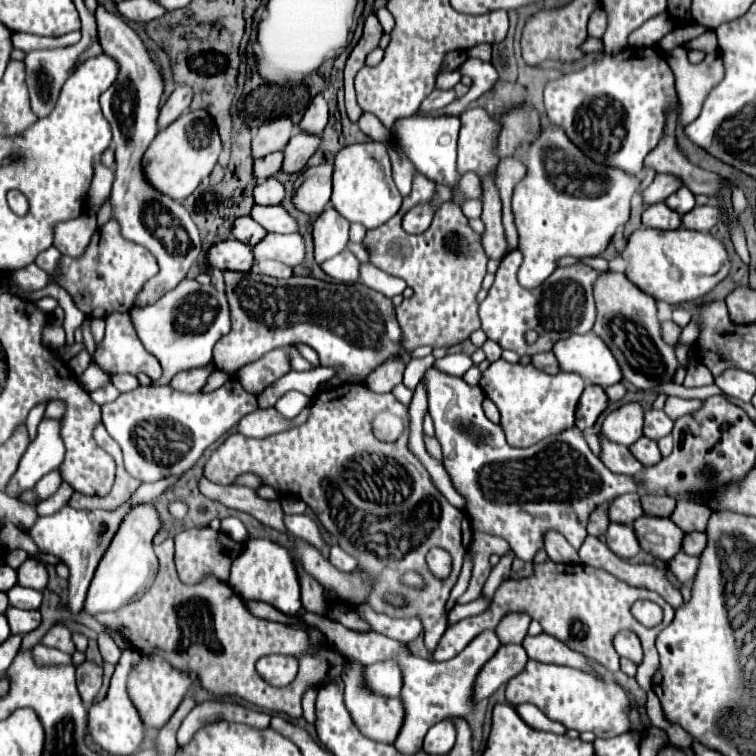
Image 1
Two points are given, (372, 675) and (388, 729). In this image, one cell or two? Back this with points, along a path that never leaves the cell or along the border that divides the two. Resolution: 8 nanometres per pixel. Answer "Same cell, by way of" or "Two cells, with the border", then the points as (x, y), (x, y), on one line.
Two cells, with the border (364, 666), (362, 670), (364, 688), (367, 688), (371, 693), (386, 698), (400, 697)

